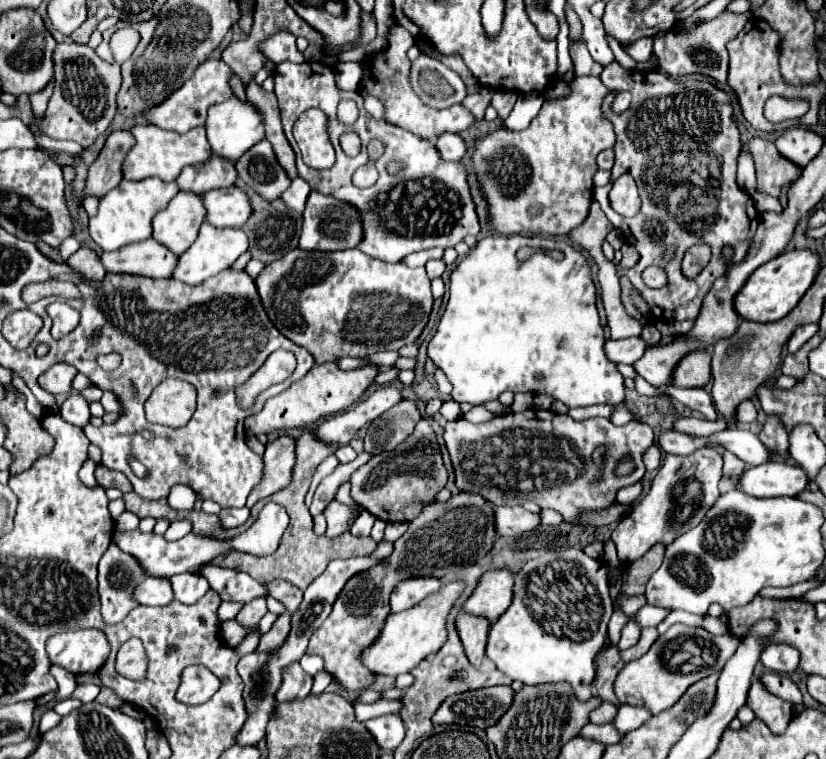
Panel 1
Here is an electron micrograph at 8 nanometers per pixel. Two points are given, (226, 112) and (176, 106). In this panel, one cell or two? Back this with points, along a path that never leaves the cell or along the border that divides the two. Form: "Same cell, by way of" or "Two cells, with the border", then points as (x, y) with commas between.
Two cells, with the border (205, 126), (207, 122), (209, 109), (212, 108), (213, 105), (218, 105), (224, 103), (225, 101), (232, 100), (232, 98), (236, 96)

